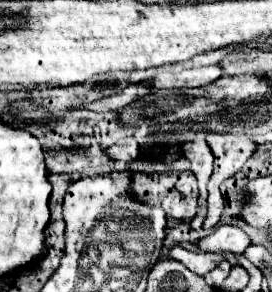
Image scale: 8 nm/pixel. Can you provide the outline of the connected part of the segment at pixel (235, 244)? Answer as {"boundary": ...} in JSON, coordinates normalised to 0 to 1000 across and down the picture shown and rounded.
{"boundary":[[[824,767],[824,774],[794,781],[772,808],[728,822],[728,849],[743,863],[875,863],[875,870],[890,870],[912,842],[919,842],[912,801],[890,781],[846,774],[846,767]]]}

